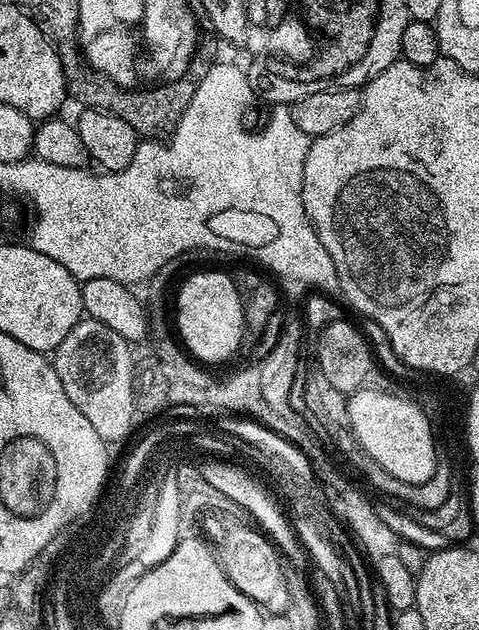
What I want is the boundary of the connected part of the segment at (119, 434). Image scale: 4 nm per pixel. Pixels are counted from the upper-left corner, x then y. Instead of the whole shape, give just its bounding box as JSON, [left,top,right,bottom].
[54,318,134,445]

